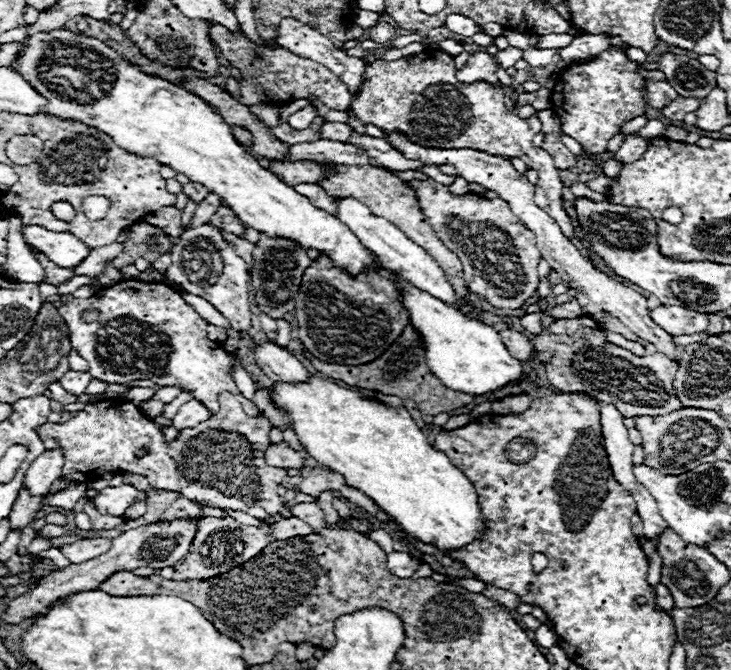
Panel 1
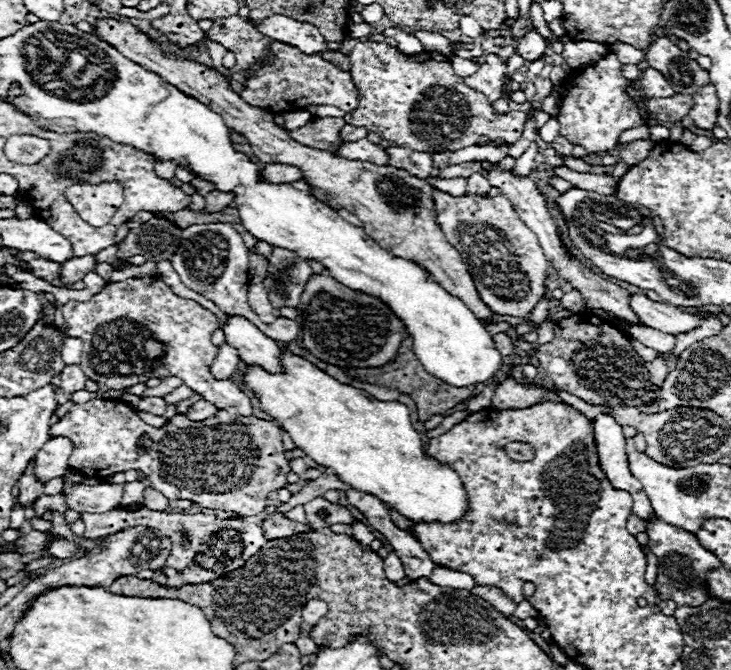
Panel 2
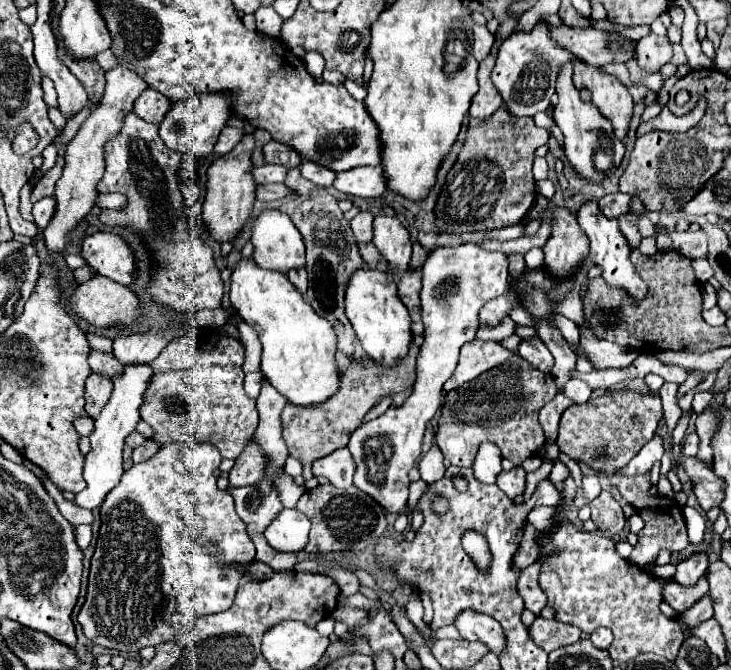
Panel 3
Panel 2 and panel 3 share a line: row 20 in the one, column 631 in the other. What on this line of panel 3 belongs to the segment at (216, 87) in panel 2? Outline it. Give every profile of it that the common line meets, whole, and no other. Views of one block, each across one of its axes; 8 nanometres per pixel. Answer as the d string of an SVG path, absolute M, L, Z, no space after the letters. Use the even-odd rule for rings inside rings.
M574 62L574 86L578 90L588 88L592 92L592 104L612 122L616 138L624 140L630 132L630 120L634 116L630 92L620 86L614 76L604 74L594 66L578 66L578 62Z

